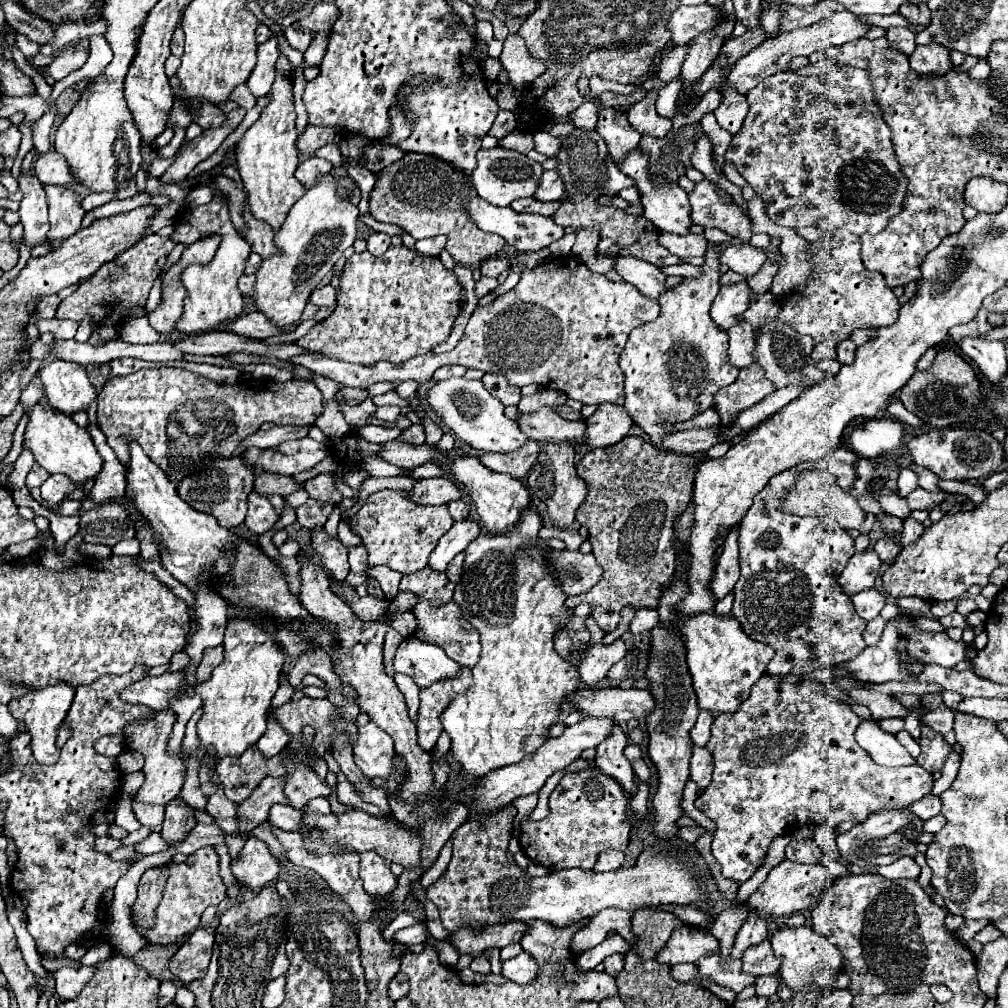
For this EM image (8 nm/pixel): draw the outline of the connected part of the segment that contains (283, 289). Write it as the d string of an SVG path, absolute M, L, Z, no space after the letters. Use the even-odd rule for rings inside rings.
M326 174L290 208L282 228L274 234L278 254L264 260L256 272L256 286L250 298L256 310L278 328L300 320L314 288L328 274L328 270L332 270L344 250L356 240L358 208L348 202L350 196L346 200L338 198L338 186L346 186L352 192L354 182L350 178L334 178L332 174ZM304 236L308 236L306 244Z

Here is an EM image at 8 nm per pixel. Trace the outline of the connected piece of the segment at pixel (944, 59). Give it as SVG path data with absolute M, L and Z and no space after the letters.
M938 44L918 46L910 56L910 68L918 76L944 76L952 68L950 52Z

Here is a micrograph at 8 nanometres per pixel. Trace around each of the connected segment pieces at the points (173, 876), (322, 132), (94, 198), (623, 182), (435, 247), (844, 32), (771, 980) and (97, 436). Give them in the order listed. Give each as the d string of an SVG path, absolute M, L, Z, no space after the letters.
M200 848L188 856L188 862L170 864L170 876L166 882L164 898L156 908L156 924L152 930L142 932L150 944L174 944L190 934L198 924L200 916L208 906L216 906L226 898L226 886L218 876L218 854L214 848Z
M306 126L306 130L298 136L296 148L302 154L314 154L318 148L330 142L340 142L342 136L336 132L336 128L316 128L316 126Z
M102 192L102 194L88 194L84 200L82 200L82 208L86 208L86 212L102 206L102 204L108 204L108 200L114 200L116 194L114 192Z
M610 155L606 157L606 166L608 172L608 180L606 180L604 184L604 188L602 188L602 192L604 194L615 195L619 194L619 192L625 188L634 186L634 180L632 178L622 174L619 168L616 166L615 162Z
M434 236L434 238L424 238L416 242L416 250L424 256L438 256L440 250L444 248L446 238L444 236Z
M846 10L844 12L834 12L834 14L830 14L830 18L824 18L818 24L780 34L778 38L770 38L762 46L750 50L746 56L742 56L734 64L732 72L726 78L726 86L732 86L732 88L736 88L738 94L746 96L766 76L772 76L772 74L778 74L778 72L786 72L792 58L796 58L796 56L810 56L816 50L826 50L830 46L842 46L842 44L846 44L850 40L858 40L858 38L862 38L866 34L866 30L868 28L864 24L860 24L860 18L856 14L846 12Z
M776 974L756 978L756 996L768 998L772 994L778 994L778 988L780 988L780 978Z
M88 424L86 430L90 432L100 456L104 458L104 472L100 474L100 480L96 480L90 498L82 500L82 510L84 508L96 508L100 504L110 504L112 500L122 500L124 498L124 476L126 476L126 466L118 460L114 450L106 444L106 436L100 432L96 424Z

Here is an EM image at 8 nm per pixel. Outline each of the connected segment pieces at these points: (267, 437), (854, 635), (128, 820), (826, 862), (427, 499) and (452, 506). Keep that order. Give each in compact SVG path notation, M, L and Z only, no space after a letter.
M274 426L272 430L264 432L264 430L258 430L256 434L252 436L246 436L238 448L236 448L236 456L242 456L246 450L250 448L276 448L280 446L282 442L286 440L296 440L296 438L304 438L308 434L308 428L296 428L296 426Z
M838 446L816 462L804 462L770 478L740 522L740 578L734 586L732 616L740 622L746 636L774 648L768 674L806 674L818 668L832 668L864 650L862 632L866 622L856 616L850 596L838 584L840 572L856 552L854 540L834 520L786 516L776 508L776 500L794 484L796 474L812 466L832 472L840 488L854 498L870 496L874 484L872 462L850 448Z
M120 799L117 802L116 816L114 824L120 826L128 833L134 832L141 828L141 824L136 819L132 811L132 802L129 800Z
M823 855L820 864L827 869L829 878L825 882L825 888L829 888L833 881L840 876L849 875L849 872L845 866L841 865L837 860L832 860L827 855Z
M448 478L416 480L410 490L404 490L404 494L418 506L438 506L462 498L460 488L456 488L456 484L452 484Z
M450 502L448 504L448 510L452 514L454 520L466 520L468 518L468 504L466 502Z

